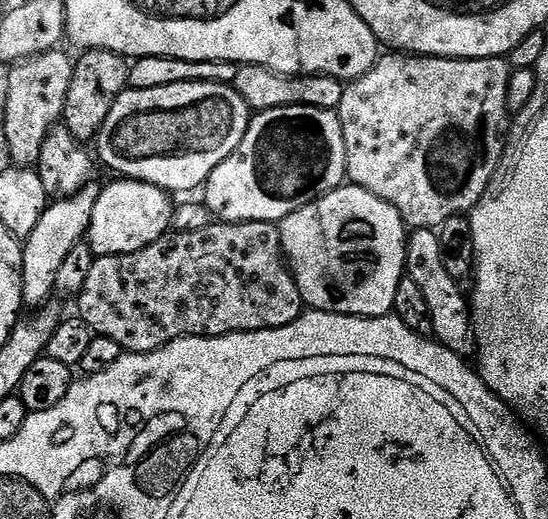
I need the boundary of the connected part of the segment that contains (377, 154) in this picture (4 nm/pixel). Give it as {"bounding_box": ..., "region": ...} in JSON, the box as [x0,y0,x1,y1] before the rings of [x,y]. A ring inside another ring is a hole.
{"bounding_box":[338,52,513,230],"region":[[[387,52],[376,58],[375,66],[369,72],[362,74],[343,87],[338,116],[341,120],[341,132],[345,136],[345,160],[347,161],[347,176],[352,186],[360,186],[373,196],[385,200],[403,218],[411,230],[435,230],[445,224],[445,220],[466,215],[489,188],[491,178],[499,167],[499,157],[503,155],[504,139],[499,139],[499,122],[495,118],[508,117],[507,95],[511,93],[513,70],[507,67],[508,59],[502,58],[432,58],[416,56],[406,52]]]}

